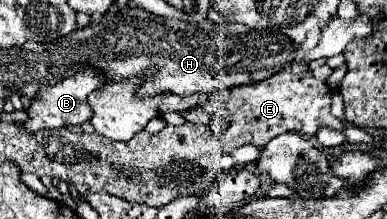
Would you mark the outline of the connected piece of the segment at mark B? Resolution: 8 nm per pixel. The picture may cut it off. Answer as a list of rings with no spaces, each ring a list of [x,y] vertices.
[[[85,67],[83,71],[55,83],[55,85],[43,85],[39,91],[39,97],[31,103],[27,109],[27,121],[19,121],[17,127],[25,133],[35,133],[39,129],[57,129],[57,127],[67,127],[67,125],[81,125],[85,121],[91,121],[91,105],[87,101],[87,95],[99,87],[103,87],[107,79],[103,77],[101,69],[95,67]]]

